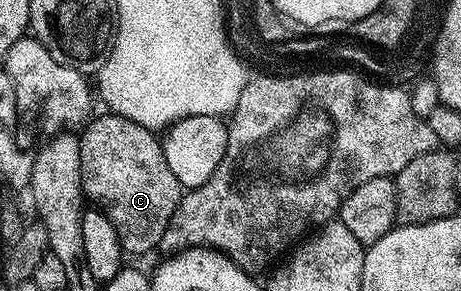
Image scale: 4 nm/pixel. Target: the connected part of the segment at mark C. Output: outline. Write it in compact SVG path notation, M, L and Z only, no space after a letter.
M104 112L101 118L93 117L83 127L82 133L84 135L78 143L80 182L84 185L84 193L90 199L91 205L99 208L110 220L110 224L114 224L120 249L125 255L148 254L151 250L155 251L162 240L162 232L166 232L182 197L178 176L174 176L174 172L170 172L170 164L166 164L161 139L142 124L134 124L134 120L111 112Z

